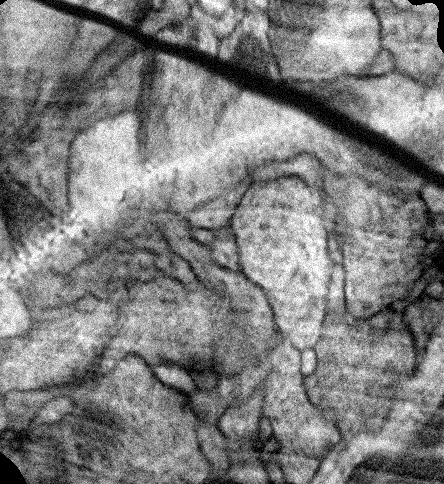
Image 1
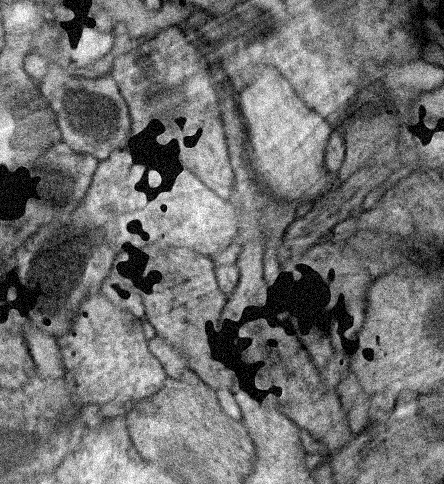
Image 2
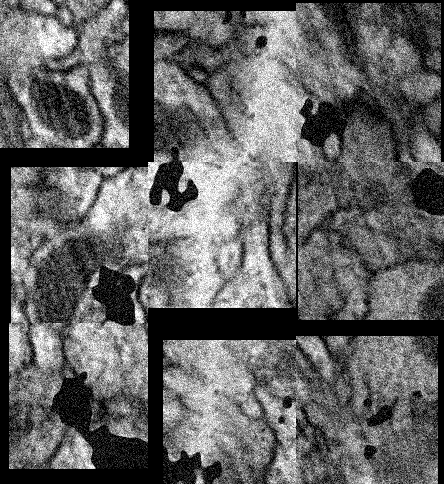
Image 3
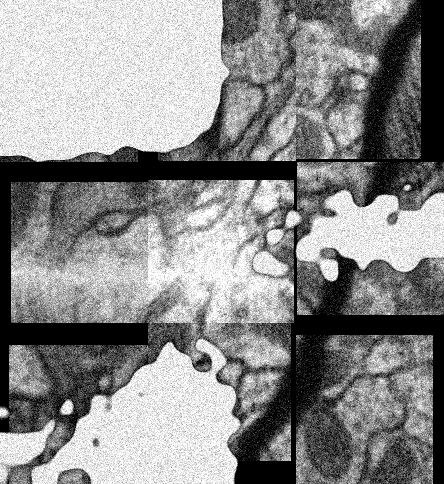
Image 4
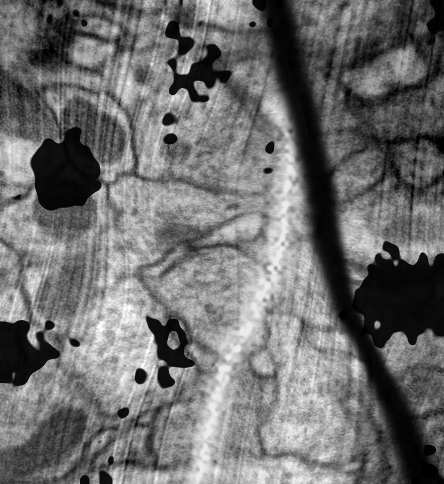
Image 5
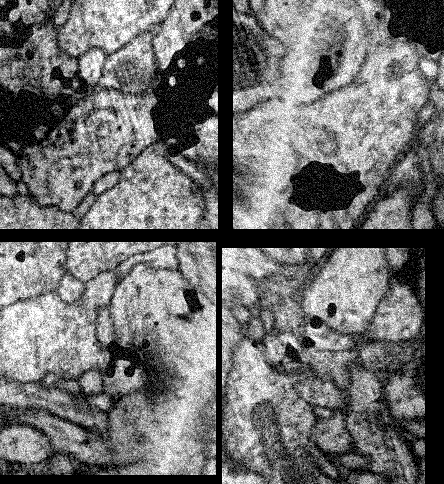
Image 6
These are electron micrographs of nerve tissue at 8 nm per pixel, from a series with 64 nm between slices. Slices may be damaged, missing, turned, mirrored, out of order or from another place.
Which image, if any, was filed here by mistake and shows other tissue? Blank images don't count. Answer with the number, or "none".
none

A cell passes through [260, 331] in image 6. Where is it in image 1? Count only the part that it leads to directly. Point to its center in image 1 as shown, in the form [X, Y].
[117, 293]

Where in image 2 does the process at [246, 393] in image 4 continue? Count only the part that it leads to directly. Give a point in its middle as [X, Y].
[46, 191]

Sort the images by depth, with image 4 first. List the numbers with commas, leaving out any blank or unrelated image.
4, 3, 2, 1, 5, 6

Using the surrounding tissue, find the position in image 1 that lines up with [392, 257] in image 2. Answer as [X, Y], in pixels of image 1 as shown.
[109, 351]

